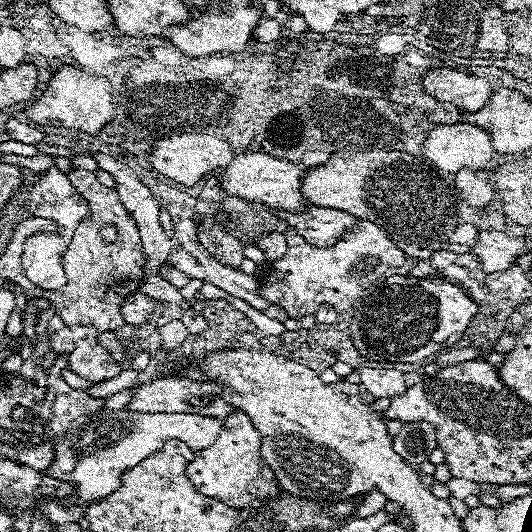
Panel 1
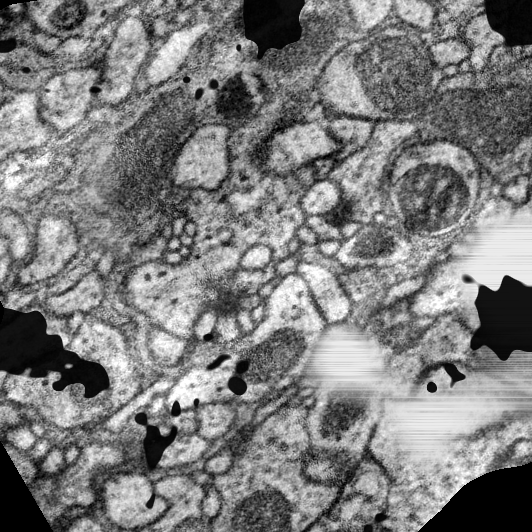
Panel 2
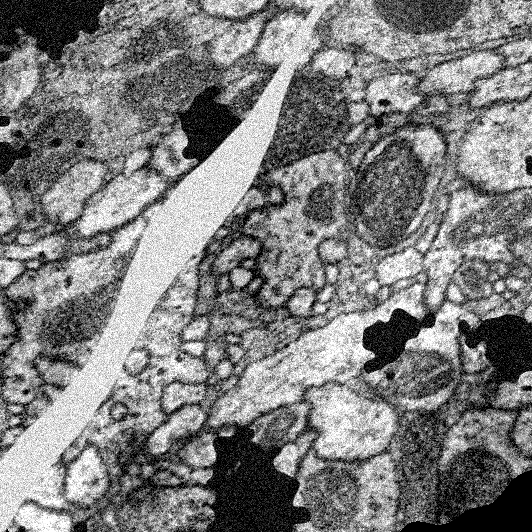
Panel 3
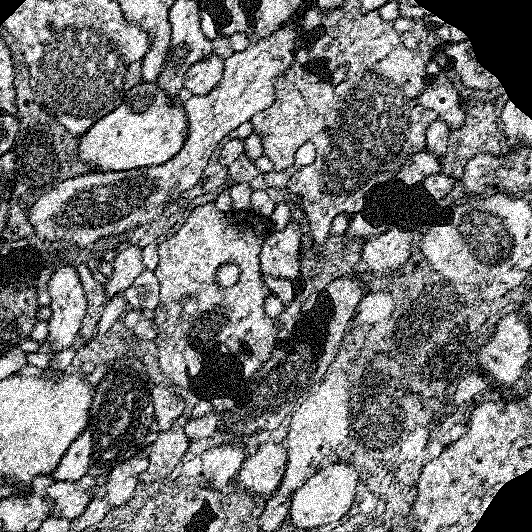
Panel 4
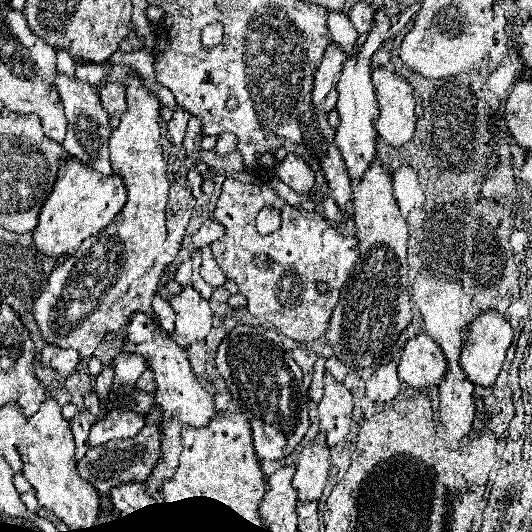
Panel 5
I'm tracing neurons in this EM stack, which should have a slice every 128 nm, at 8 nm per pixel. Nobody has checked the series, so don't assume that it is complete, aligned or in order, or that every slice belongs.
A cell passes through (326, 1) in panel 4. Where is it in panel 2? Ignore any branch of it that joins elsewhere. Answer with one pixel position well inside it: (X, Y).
(275, 354)

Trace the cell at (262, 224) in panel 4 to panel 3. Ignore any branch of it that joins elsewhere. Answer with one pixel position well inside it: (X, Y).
(313, 188)

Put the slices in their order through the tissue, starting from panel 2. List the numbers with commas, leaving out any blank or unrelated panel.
2, 1, 3, 5, 4

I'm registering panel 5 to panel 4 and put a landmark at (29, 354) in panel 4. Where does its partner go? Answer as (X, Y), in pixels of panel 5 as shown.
(166, 399)

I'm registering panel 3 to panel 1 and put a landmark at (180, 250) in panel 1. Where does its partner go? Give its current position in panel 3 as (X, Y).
(181, 309)

